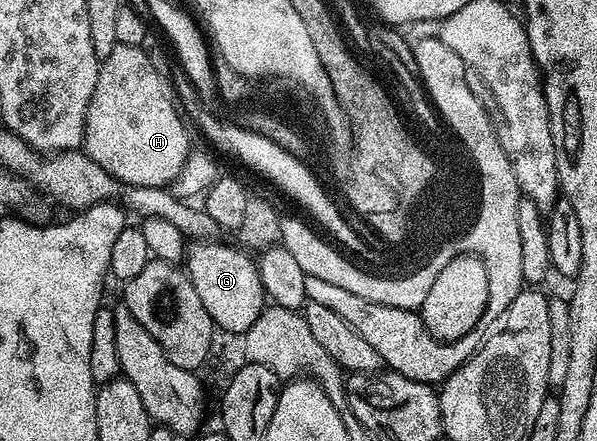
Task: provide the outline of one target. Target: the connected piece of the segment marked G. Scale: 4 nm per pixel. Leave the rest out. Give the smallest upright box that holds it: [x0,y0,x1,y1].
[184,242,268,337]

